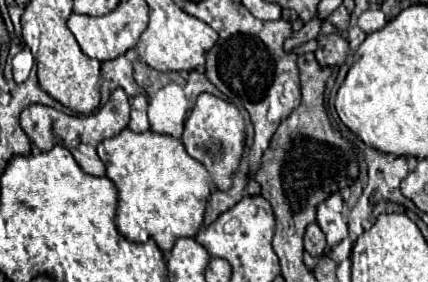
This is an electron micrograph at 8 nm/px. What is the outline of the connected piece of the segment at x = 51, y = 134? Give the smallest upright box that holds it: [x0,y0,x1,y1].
[20,88,130,176]

